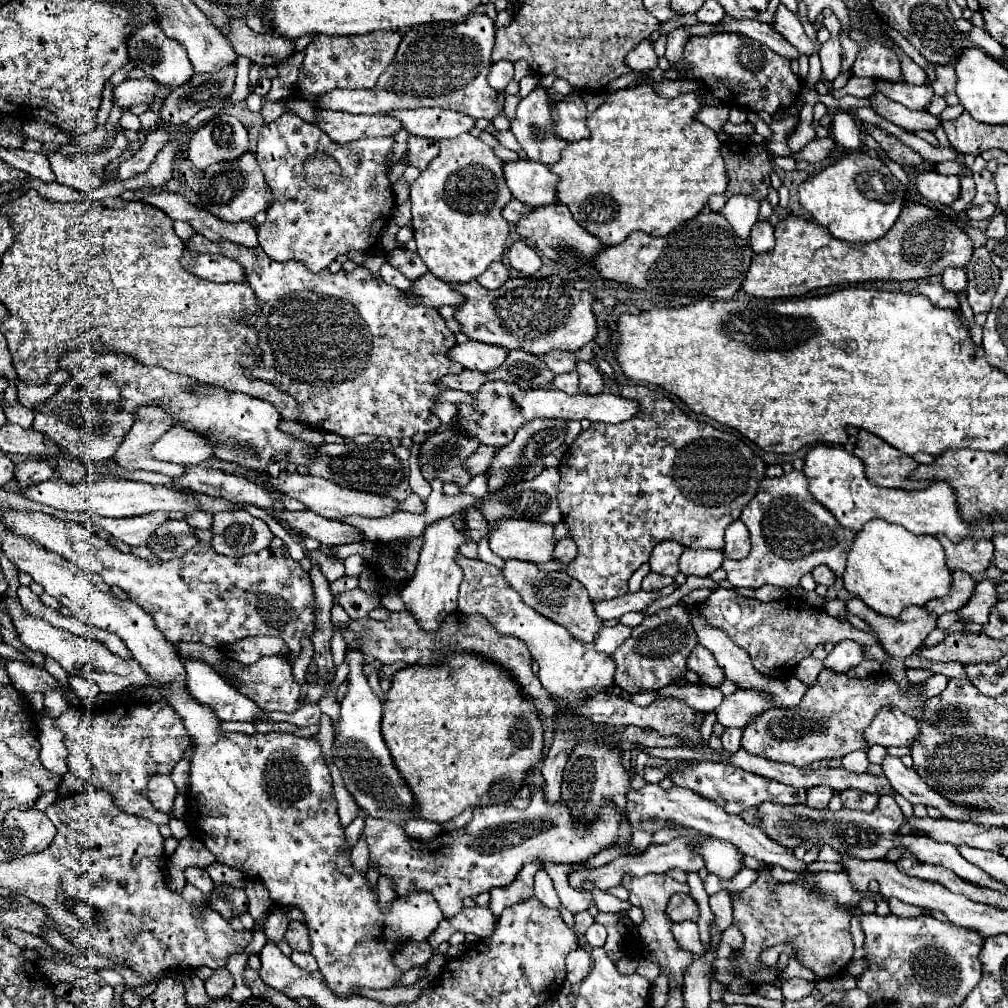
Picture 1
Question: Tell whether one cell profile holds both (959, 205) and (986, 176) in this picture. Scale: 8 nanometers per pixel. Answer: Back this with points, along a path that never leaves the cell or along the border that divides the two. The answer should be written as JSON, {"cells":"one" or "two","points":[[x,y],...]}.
{"cells":"two","points":[[968,209],[968,206],[972,204],[972,201],[974,200],[977,194],[977,186],[974,182],[974,179],[971,176]]}

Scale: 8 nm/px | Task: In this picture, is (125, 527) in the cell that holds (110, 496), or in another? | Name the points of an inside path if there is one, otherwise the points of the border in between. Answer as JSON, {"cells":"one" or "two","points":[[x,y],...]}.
{"cells":"two","points":[[64,512],[90,513],[93,515],[105,516],[113,519],[143,516],[144,514],[149,514],[150,512],[155,511],[164,511],[168,513]]}

